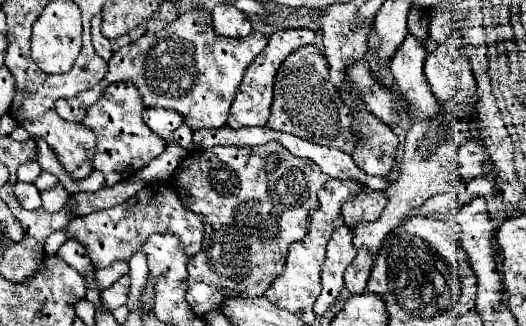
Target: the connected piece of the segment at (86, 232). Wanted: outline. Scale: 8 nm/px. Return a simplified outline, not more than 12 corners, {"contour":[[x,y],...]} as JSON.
{"contour":[[160,181],[72,219],[92,265],[128,261],[154,233],[200,251],[202,221]]}

